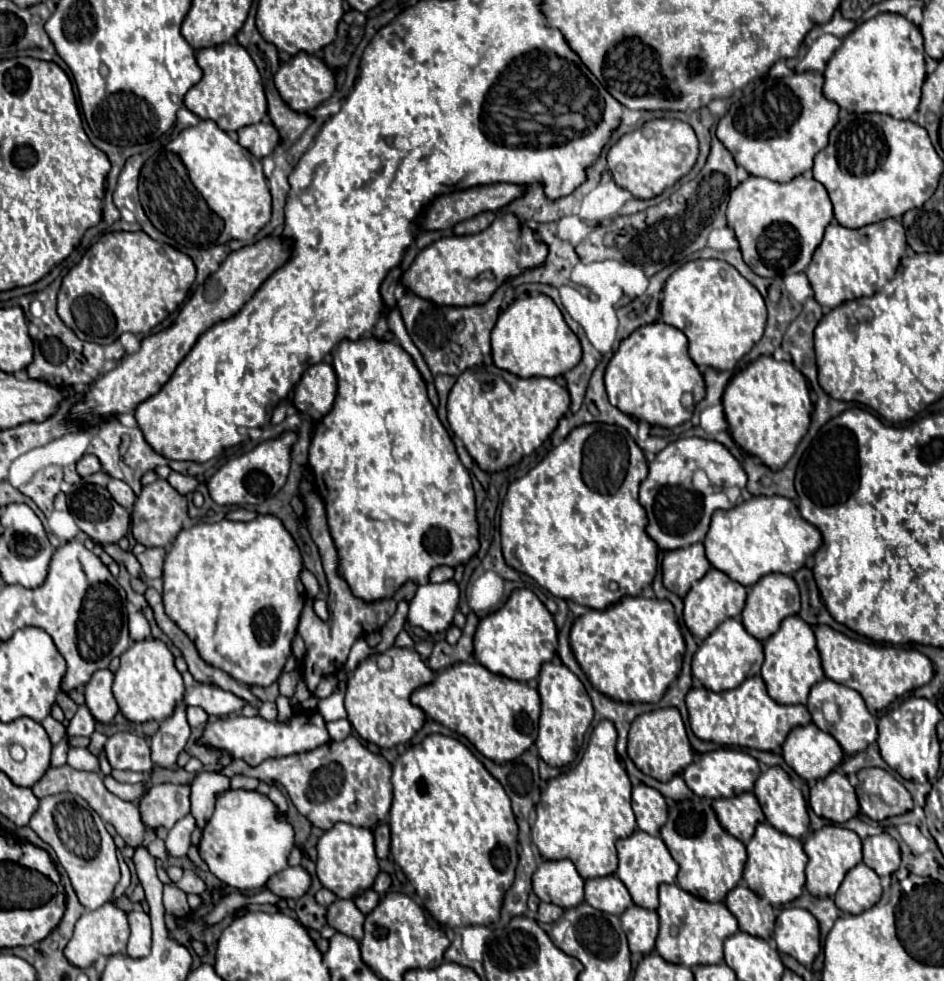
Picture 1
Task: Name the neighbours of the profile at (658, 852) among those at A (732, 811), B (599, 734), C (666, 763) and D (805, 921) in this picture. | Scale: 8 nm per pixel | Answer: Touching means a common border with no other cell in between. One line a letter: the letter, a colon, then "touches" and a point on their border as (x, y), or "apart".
A: apart
B: touches (616, 849)
C: apart
D: apart

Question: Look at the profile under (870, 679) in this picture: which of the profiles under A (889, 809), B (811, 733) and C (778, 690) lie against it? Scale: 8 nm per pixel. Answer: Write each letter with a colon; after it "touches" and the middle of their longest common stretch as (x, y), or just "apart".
A: apart
B: apart
C: touches (818, 652)

